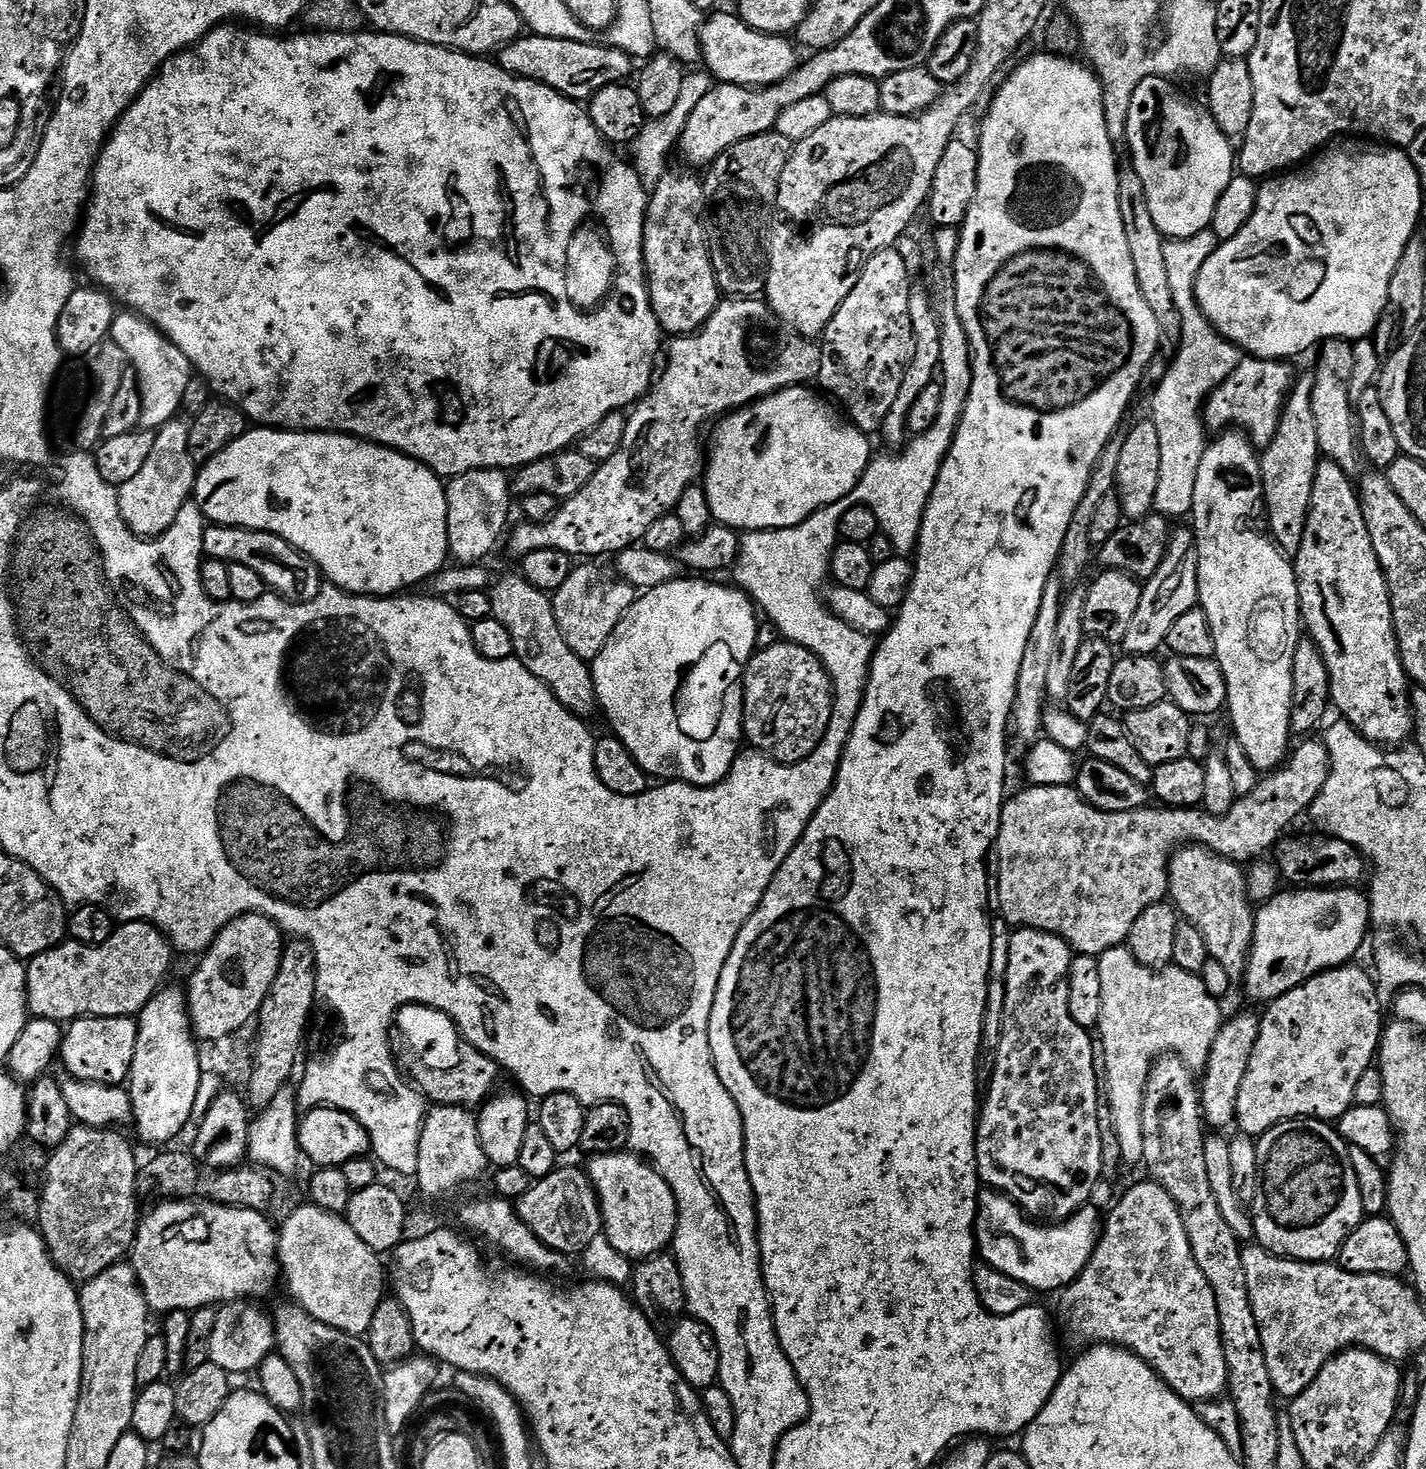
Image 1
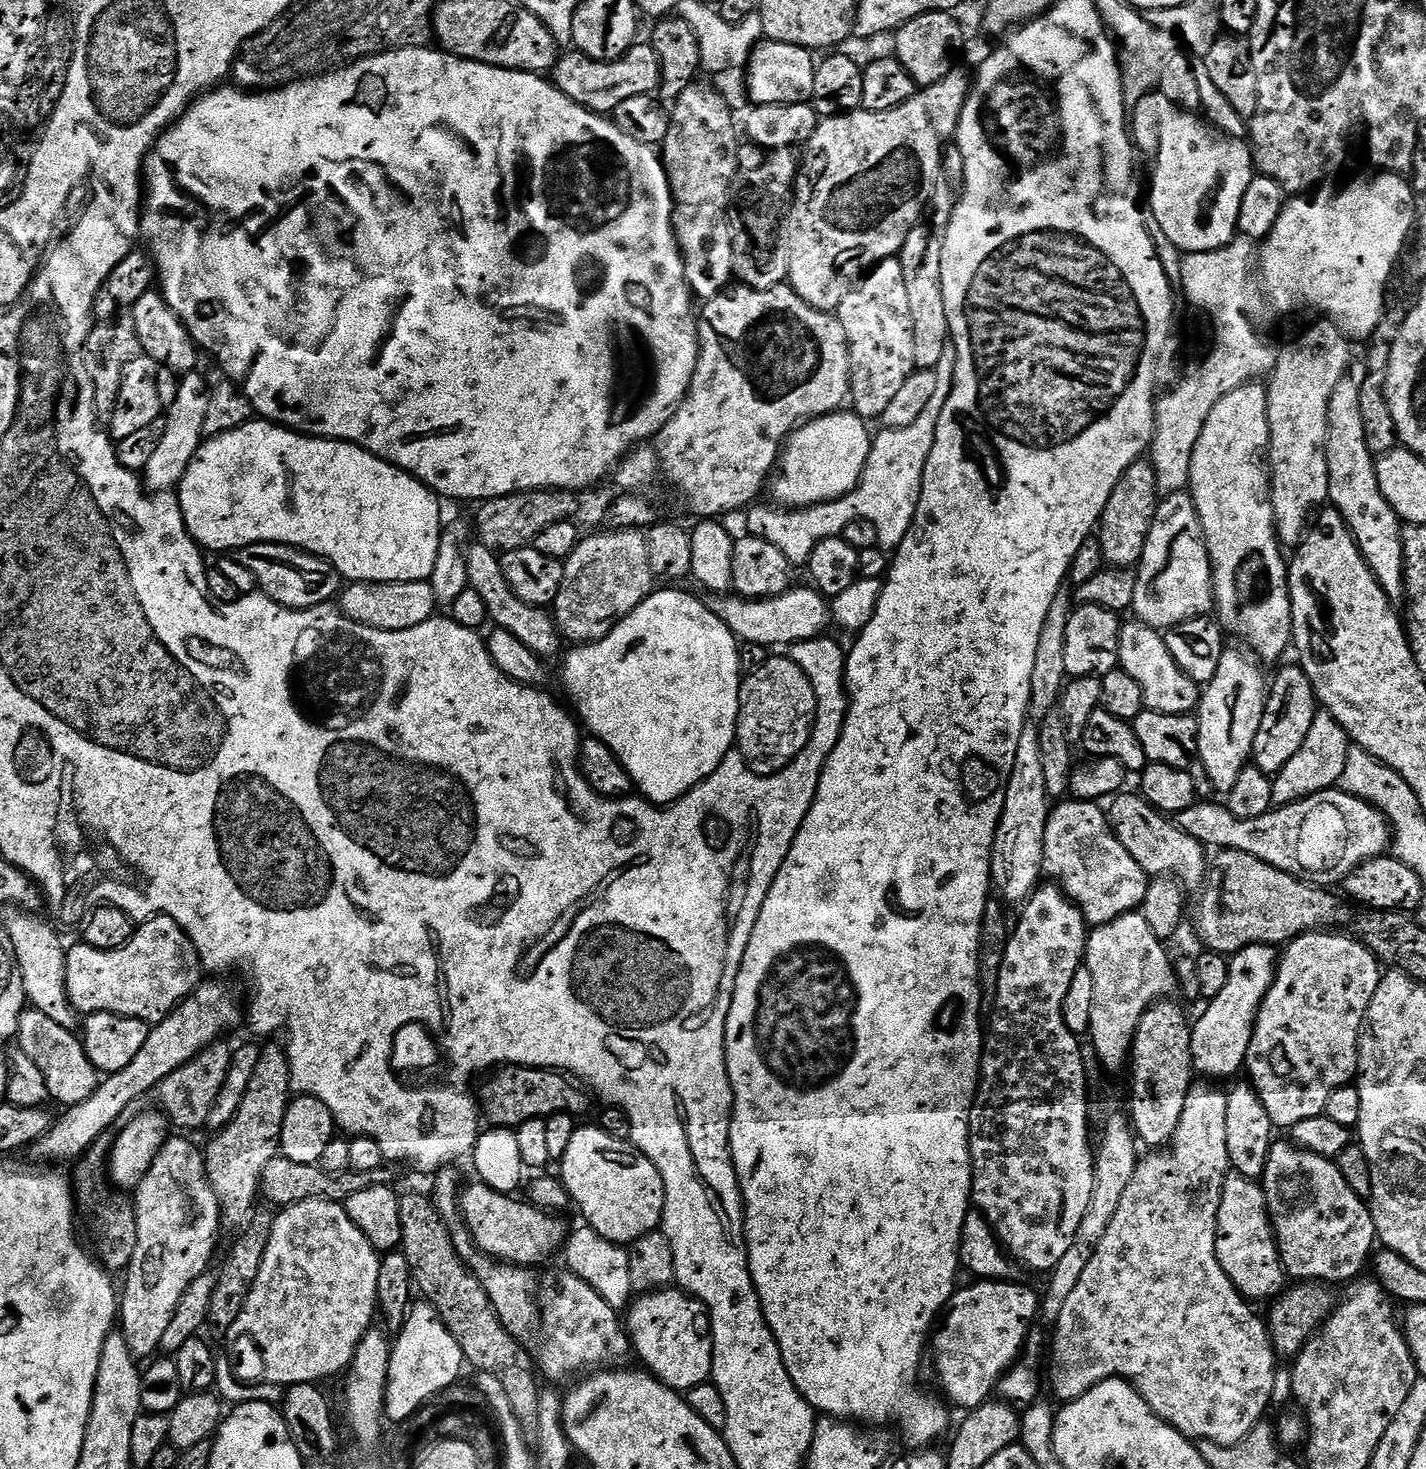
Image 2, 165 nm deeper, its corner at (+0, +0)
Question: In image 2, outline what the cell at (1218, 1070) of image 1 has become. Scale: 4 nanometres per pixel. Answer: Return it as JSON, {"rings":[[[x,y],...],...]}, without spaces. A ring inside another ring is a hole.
{"rings":[[[1196,1082],[1186,1094],[1186,1106],[1182,1106],[1182,1118],[1178,1121],[1178,1130],[1172,1136],[1170,1150],[1156,1150],[1148,1157],[1141,1159],[1130,1178],[1130,1186],[1126,1186],[1126,1194],[1122,1194],[1122,1203],[1114,1214],[1114,1222],[1106,1226],[1106,1234],[1096,1243],[1094,1254],[1082,1270],[1082,1278],[1078,1278],[1078,1286],[1074,1286],[1074,1294],[1066,1298],[1066,1306],[1062,1306],[1062,1314],[1054,1322],[1056,1333],[1052,1336],[1052,1388],[1060,1402],[1069,1402],[1082,1398],[1093,1384],[1102,1380],[1123,1378],[1133,1386],[1141,1386],[1148,1376],[1172,1376],[1172,1408],[1159,1409],[1160,1419],[1168,1421],[1172,1427],[1193,1442],[1219,1444],[1222,1448],[1232,1448],[1241,1444],[1252,1433],[1253,1428],[1265,1419],[1264,1411],[1276,1392],[1276,1349],[1272,1347],[1272,1337],[1263,1319],[1256,1317],[1251,1303],[1245,1300],[1230,1278],[1222,1270],[1216,1257],[1216,1227],[1218,1226],[1218,1206],[1222,1202],[1222,1186],[1230,1171],[1228,1151],[1226,1150],[1226,1102],[1228,1092],[1219,1092],[1211,1088],[1211,1083]]]}

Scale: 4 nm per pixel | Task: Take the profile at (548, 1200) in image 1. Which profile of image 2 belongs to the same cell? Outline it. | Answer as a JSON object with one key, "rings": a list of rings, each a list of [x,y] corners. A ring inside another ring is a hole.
{"rings":[[[477,1182],[463,1189],[460,1197],[462,1224],[472,1235],[478,1249],[495,1261],[505,1264],[536,1266],[540,1259],[551,1254],[567,1241],[570,1228],[559,1215],[544,1212],[540,1208],[515,1200],[512,1194],[496,1192],[489,1184]],[[560,1244],[560,1245],[559,1245]]]}

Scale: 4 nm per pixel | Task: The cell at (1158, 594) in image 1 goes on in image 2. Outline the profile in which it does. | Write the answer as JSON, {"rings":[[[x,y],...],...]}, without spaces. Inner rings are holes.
{"rings":[[[1187,491],[1173,492],[1159,501],[1160,517],[1152,521],[1136,575],[1131,611],[1141,624],[1167,630],[1187,620],[1208,616],[1214,608],[1212,563],[1196,507]]]}

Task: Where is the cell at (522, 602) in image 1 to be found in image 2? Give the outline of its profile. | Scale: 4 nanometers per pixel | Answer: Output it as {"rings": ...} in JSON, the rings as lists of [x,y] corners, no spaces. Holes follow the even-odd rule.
{"rings":[[[472,542],[467,545],[464,557],[466,558],[468,586],[478,590],[482,602],[486,602],[489,621],[496,628],[504,628],[510,634],[514,634],[514,638],[518,638],[518,642],[522,642],[522,646],[526,646],[536,656],[547,658],[547,656],[558,655],[557,657],[559,657],[562,637],[560,629],[556,627],[553,613],[522,602],[522,598],[518,598],[518,594],[514,594],[514,590],[510,590],[510,586],[502,574],[500,556],[491,552],[484,544]]]}

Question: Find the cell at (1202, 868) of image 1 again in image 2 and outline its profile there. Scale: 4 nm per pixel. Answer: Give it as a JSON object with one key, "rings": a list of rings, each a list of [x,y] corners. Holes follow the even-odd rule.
{"rings":[[[1119,793],[1111,801],[1111,808],[1108,808],[1109,824],[1122,846],[1149,877],[1173,875],[1185,889],[1201,889],[1208,869],[1208,856],[1204,846],[1190,838],[1163,813],[1156,811],[1141,795],[1126,793]]]}

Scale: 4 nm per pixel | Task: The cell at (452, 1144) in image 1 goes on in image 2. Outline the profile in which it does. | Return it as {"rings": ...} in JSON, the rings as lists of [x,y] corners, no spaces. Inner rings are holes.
{"rings":[[[447,1166],[436,1173],[437,1185],[431,1200],[439,1214],[450,1227],[454,1246],[471,1273],[483,1284],[500,1321],[510,1335],[530,1351],[539,1373],[553,1385],[566,1383],[578,1372],[607,1366],[622,1366],[631,1358],[631,1340],[624,1333],[624,1326],[617,1309],[600,1292],[594,1290],[584,1279],[567,1275],[562,1286],[565,1292],[546,1289],[542,1296],[546,1305],[540,1314],[540,1286],[533,1269],[523,1265],[505,1264],[485,1256],[473,1242],[472,1235],[461,1224],[460,1197],[462,1183],[456,1168]]]}

